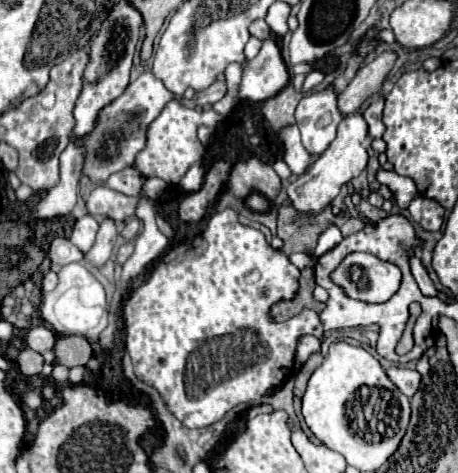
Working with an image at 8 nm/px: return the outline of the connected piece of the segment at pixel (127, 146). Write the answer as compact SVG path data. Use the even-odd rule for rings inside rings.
M144 72L136 82L130 82L122 96L118 96L100 110L94 130L82 138L76 138L76 146L84 148L82 176L86 176L92 184L104 184L110 174L130 168L138 152L146 146L148 126L158 118L158 114L170 100L184 98L172 94L152 72Z

